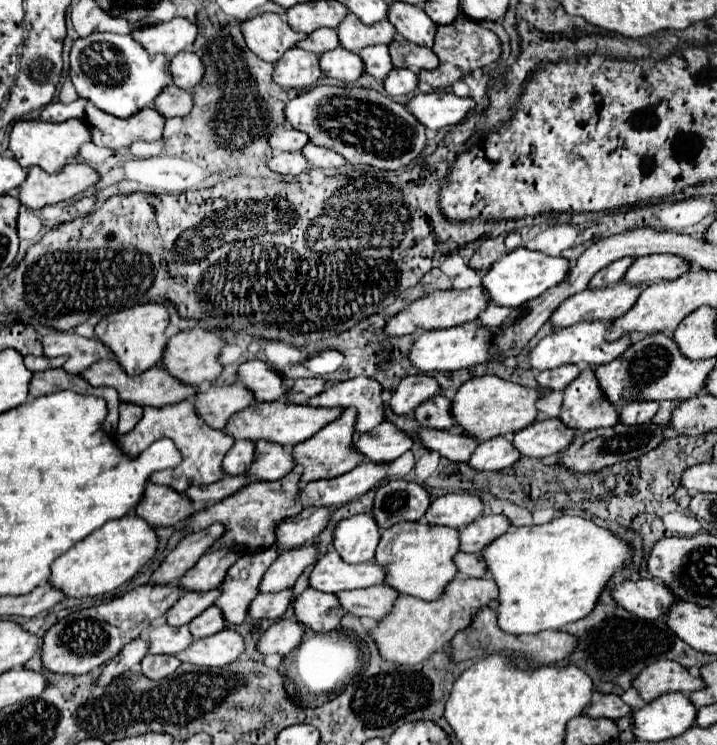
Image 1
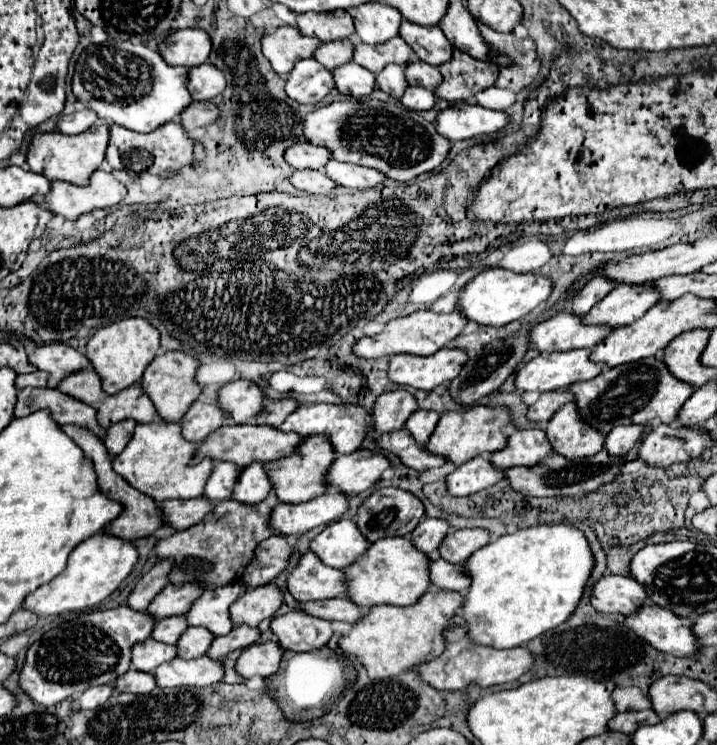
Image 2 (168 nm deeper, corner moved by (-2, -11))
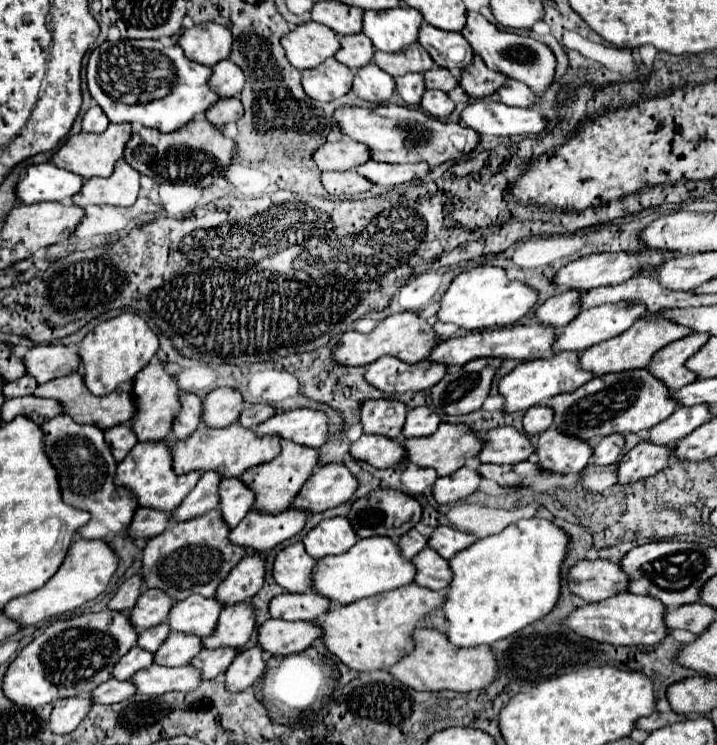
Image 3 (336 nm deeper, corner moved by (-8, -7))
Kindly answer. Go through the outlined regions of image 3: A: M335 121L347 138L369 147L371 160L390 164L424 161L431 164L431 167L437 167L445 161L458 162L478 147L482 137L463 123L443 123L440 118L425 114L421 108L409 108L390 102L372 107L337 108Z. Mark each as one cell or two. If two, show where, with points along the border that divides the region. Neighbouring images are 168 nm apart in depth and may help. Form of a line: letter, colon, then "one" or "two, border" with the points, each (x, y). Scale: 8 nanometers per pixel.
A: one

